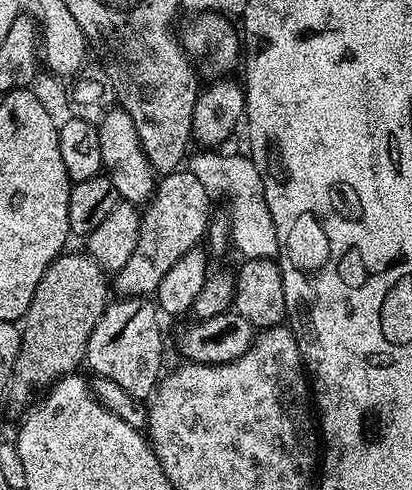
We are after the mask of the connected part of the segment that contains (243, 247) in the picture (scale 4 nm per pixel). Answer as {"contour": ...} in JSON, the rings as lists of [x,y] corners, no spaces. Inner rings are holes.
{"contour":[[[206,148],[201,152],[202,154],[191,153],[188,158],[188,168],[196,176],[196,180],[200,180],[200,184],[204,184],[204,192],[208,192],[208,196],[211,200],[218,200],[218,198],[226,198],[226,202],[230,207],[228,207],[228,213],[230,216],[230,240],[233,246],[233,249],[236,251],[239,250],[242,253],[241,257],[243,259],[248,258],[273,258],[277,259],[278,253],[278,237],[276,236],[276,224],[272,220],[272,212],[268,212],[268,200],[264,196],[264,180],[260,176],[260,172],[256,168],[256,164],[249,158],[245,153],[242,154],[218,154],[222,152],[215,152],[213,149]]]}

